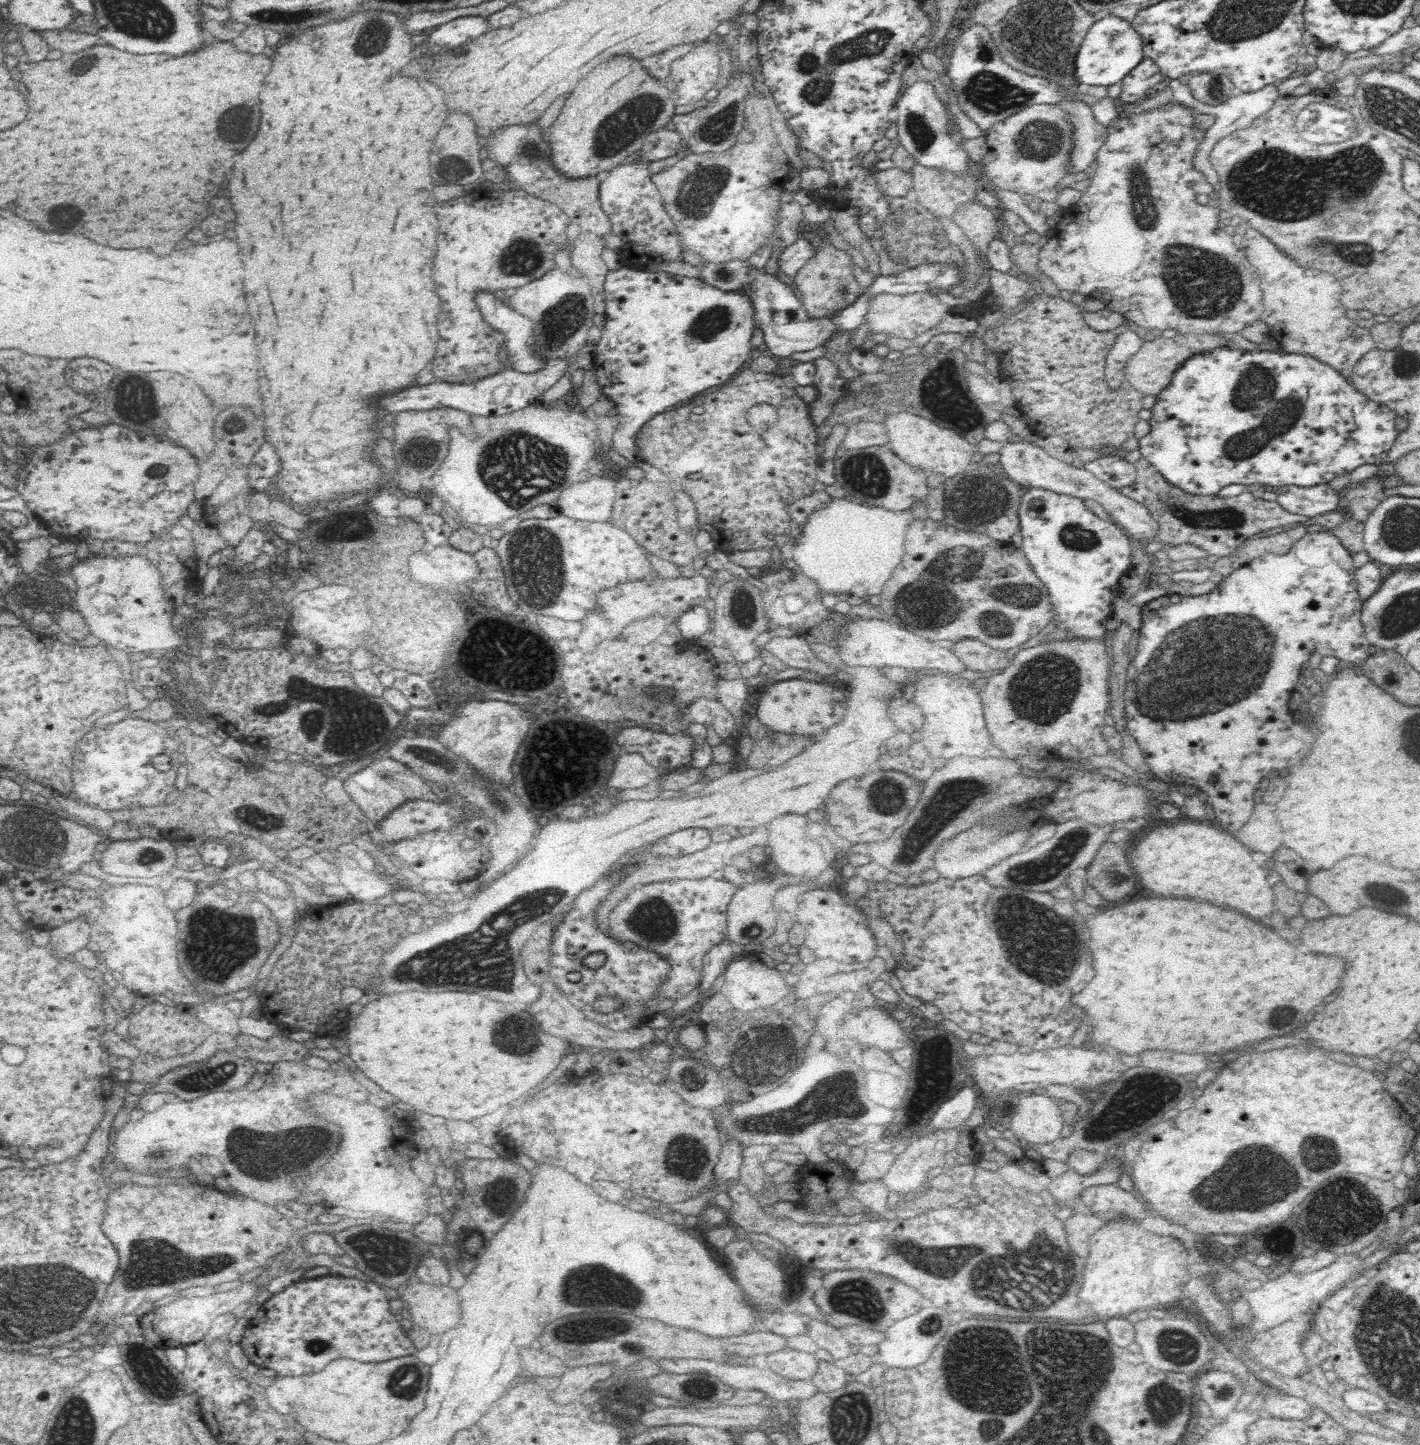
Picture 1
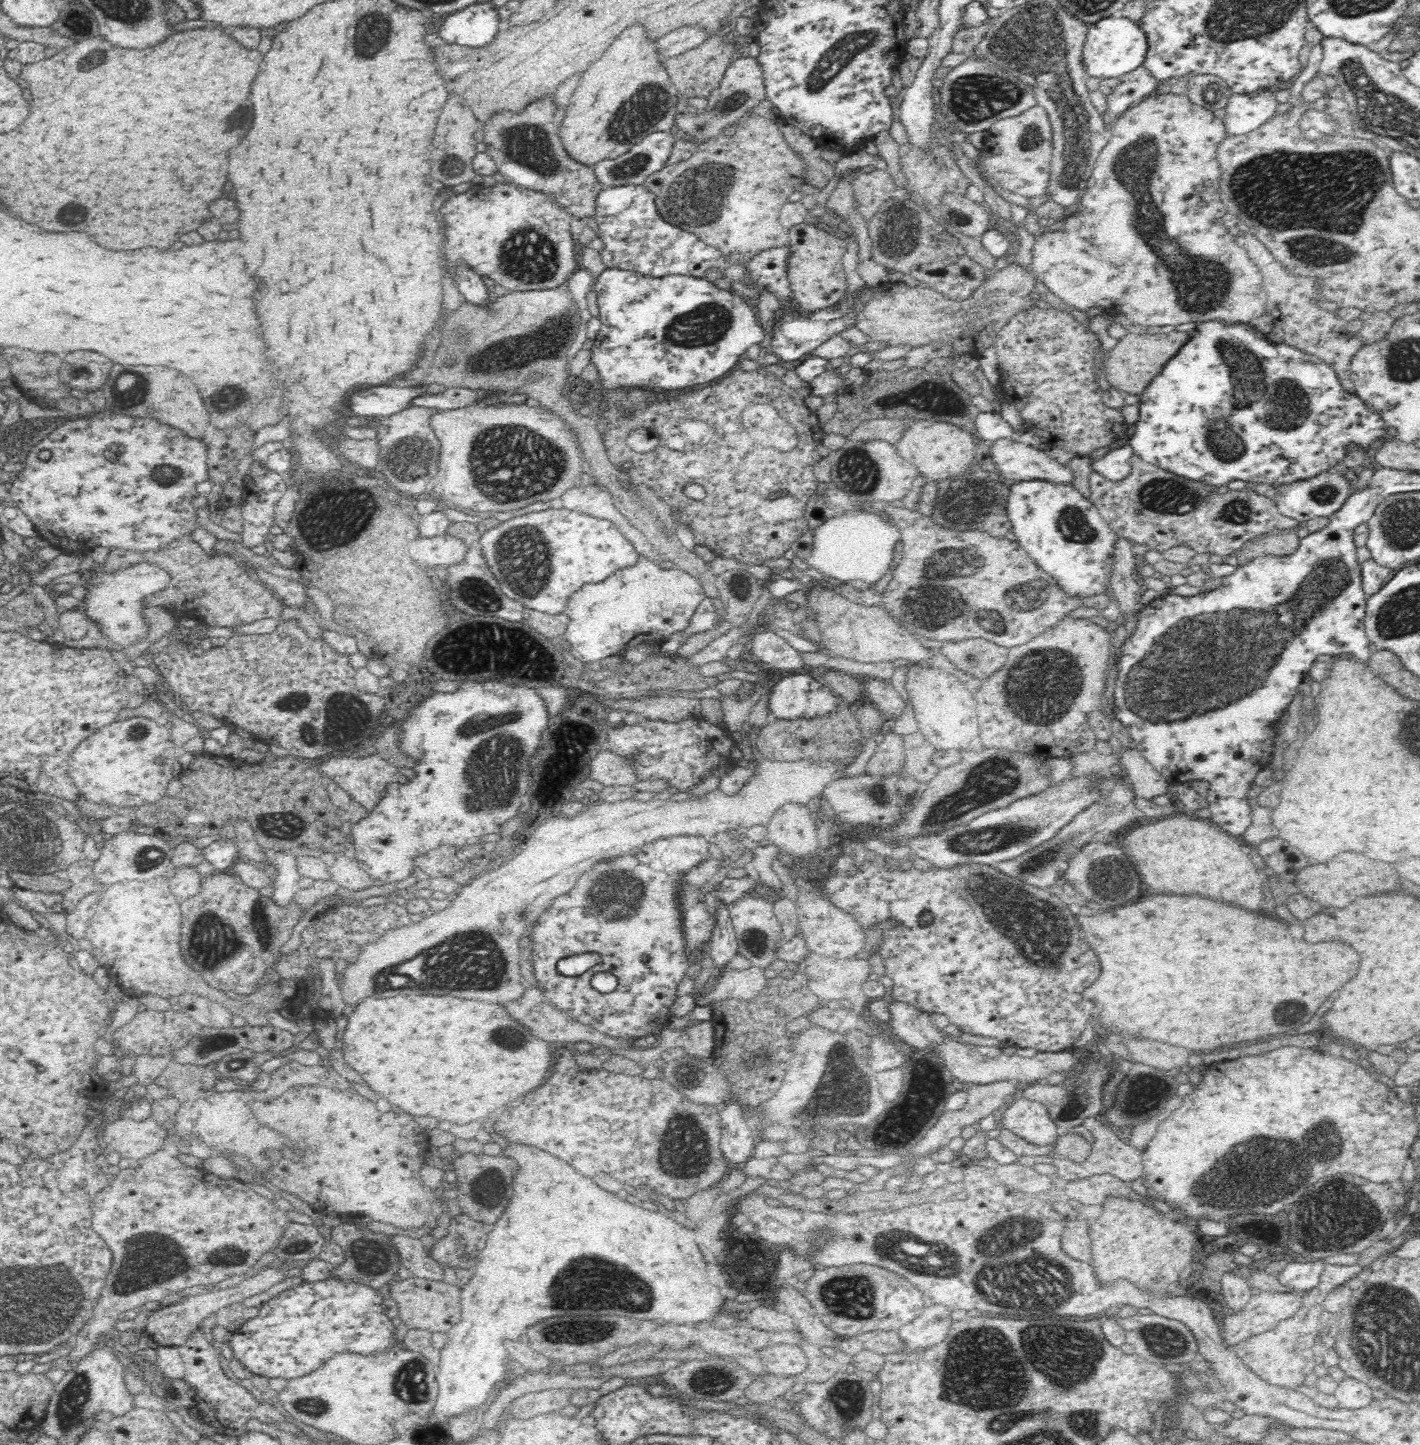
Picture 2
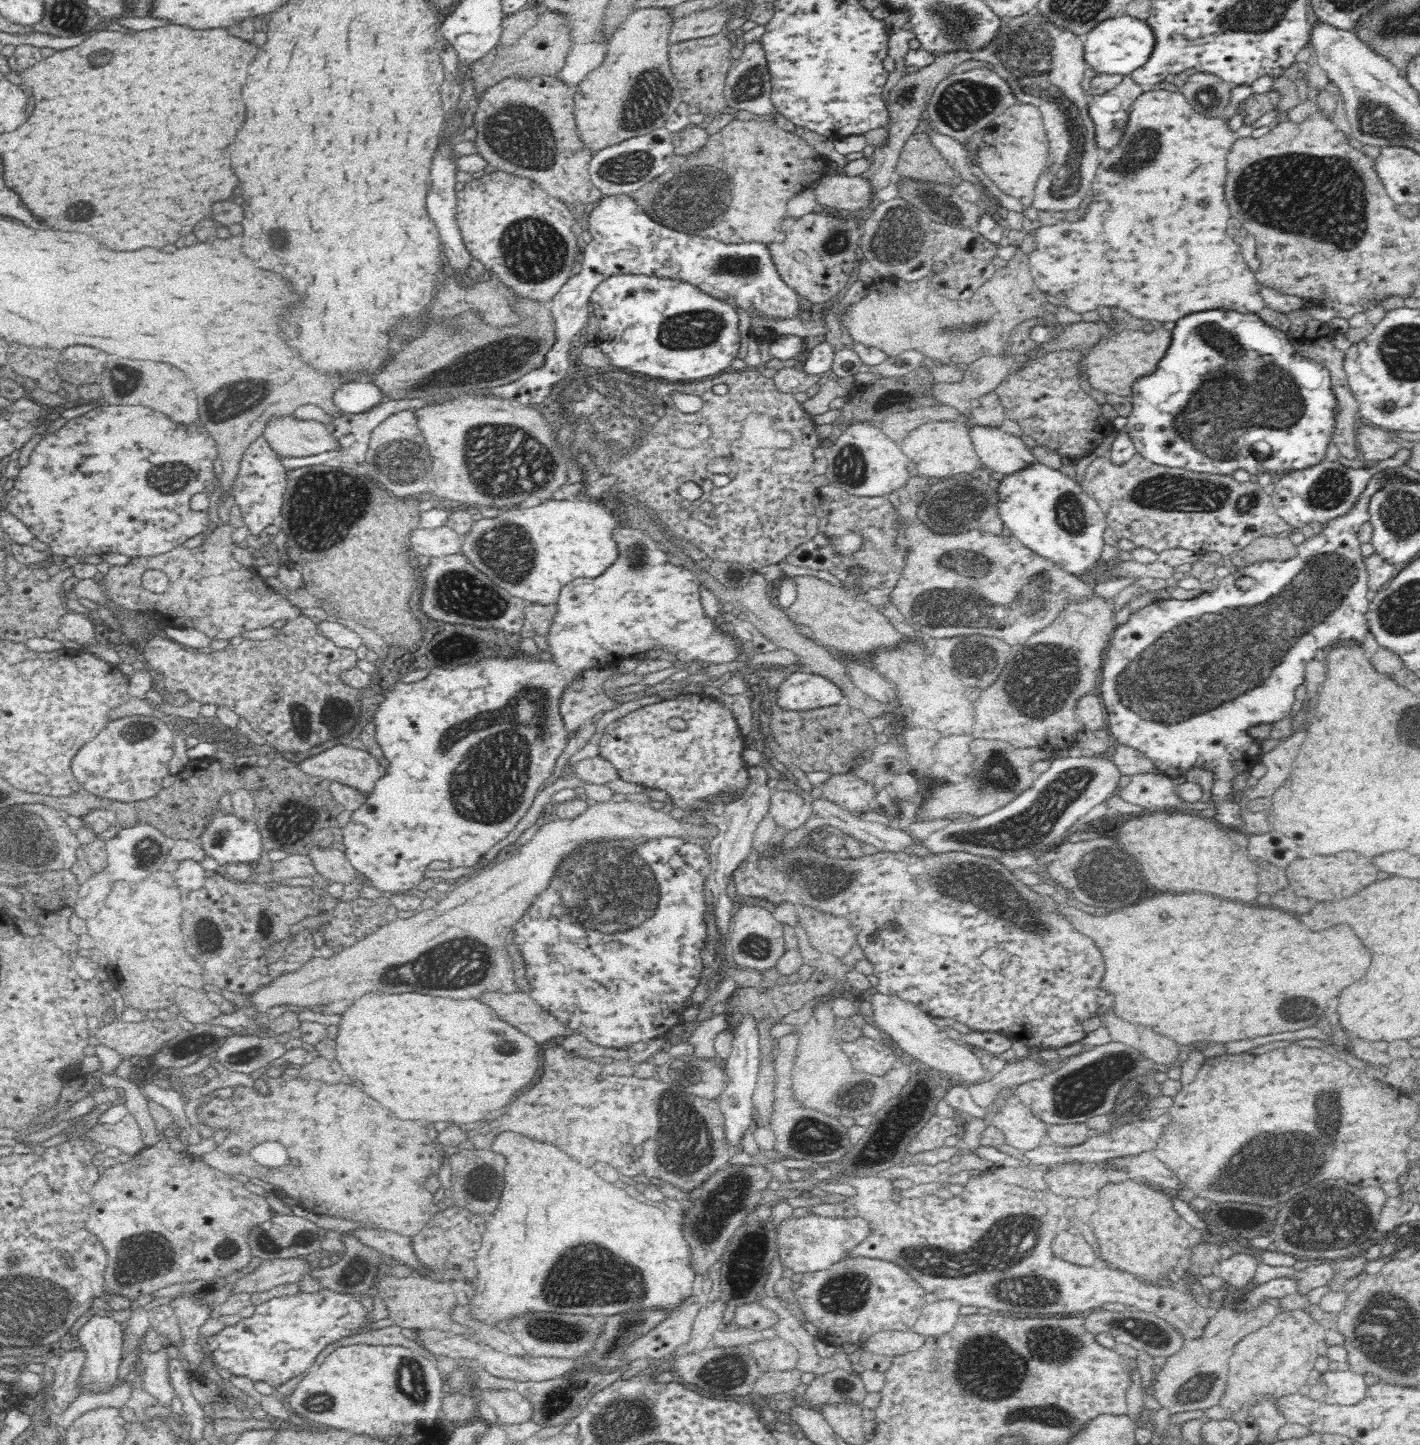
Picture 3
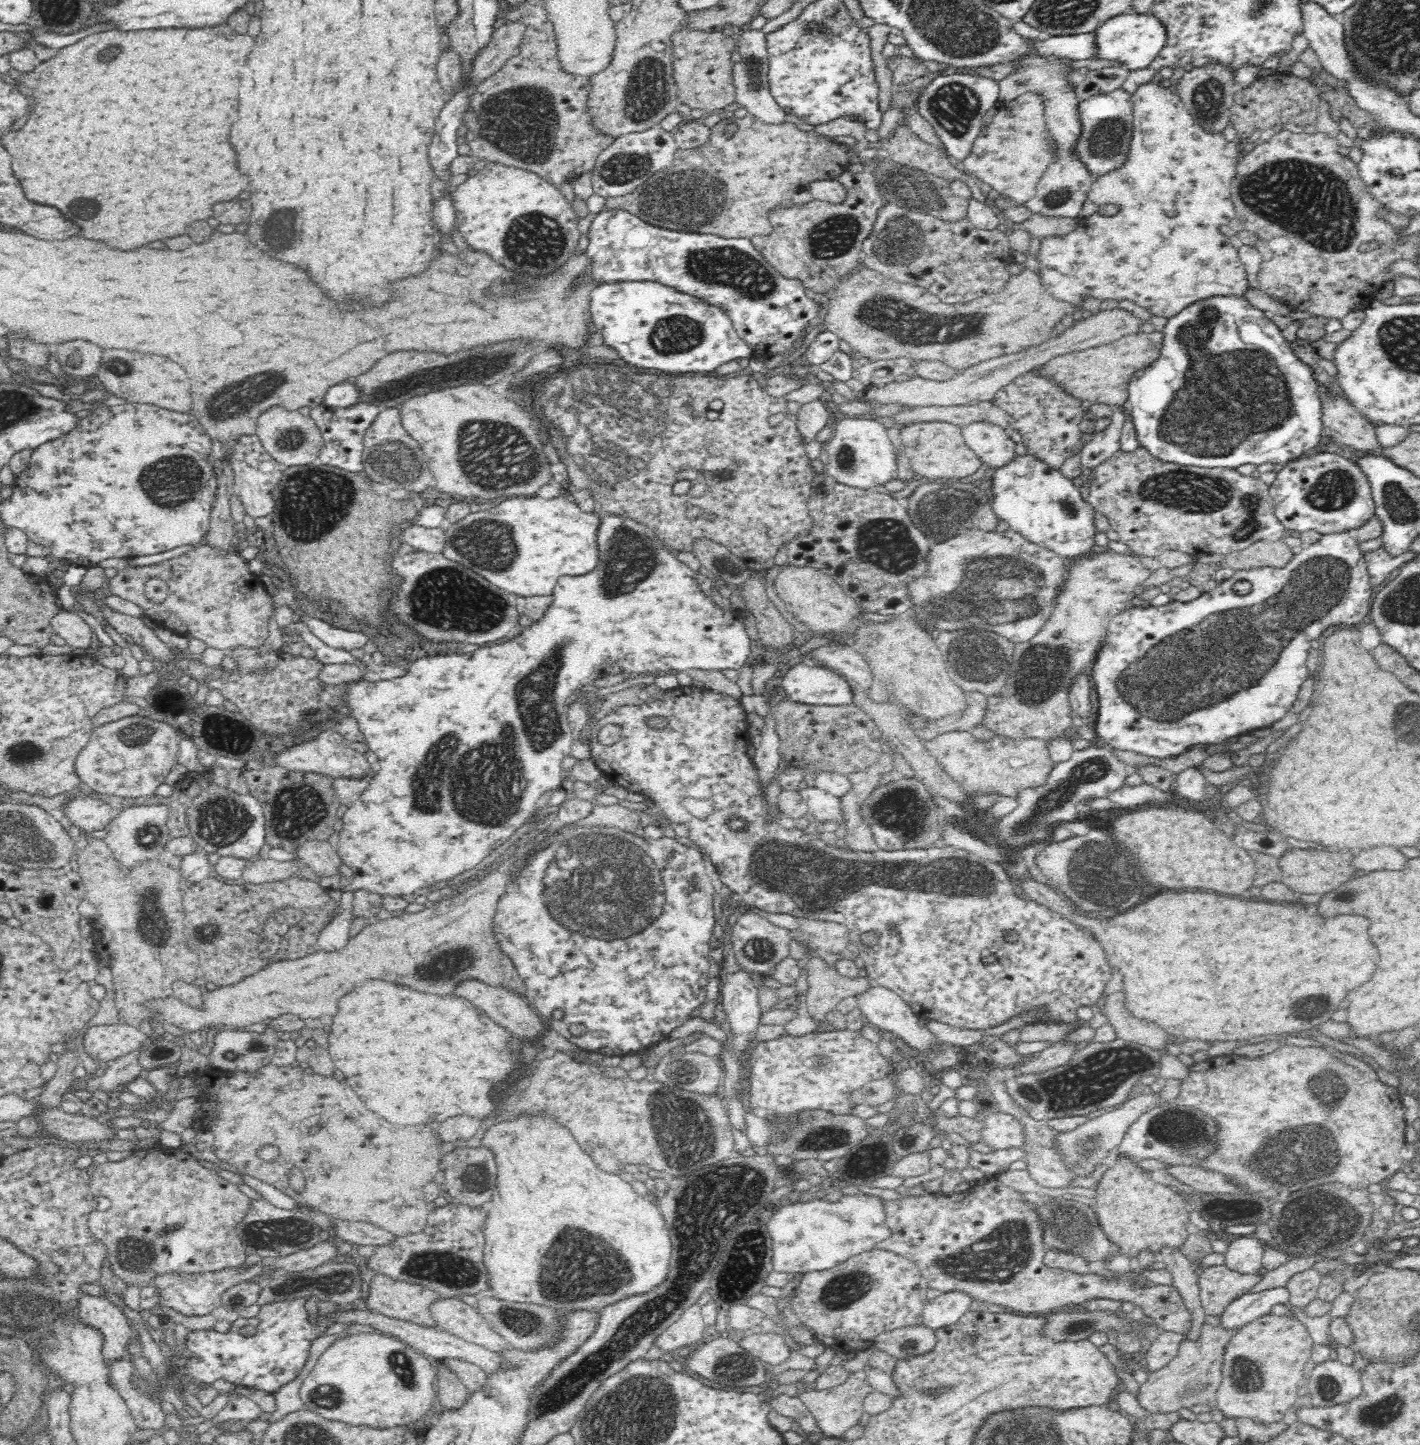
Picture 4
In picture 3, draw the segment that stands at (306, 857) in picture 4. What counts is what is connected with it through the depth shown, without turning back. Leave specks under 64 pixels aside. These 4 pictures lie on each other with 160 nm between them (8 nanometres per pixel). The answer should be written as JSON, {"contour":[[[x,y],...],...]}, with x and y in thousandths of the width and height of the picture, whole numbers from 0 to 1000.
{"contour":[[[220,585],[218,591],[224,605],[232,611],[245,612],[251,610],[251,601],[247,599],[242,587]]]}

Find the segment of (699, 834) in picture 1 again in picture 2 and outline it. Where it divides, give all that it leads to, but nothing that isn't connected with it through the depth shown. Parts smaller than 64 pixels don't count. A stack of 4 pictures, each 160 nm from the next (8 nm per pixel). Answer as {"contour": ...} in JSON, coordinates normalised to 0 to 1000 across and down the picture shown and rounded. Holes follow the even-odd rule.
{"contour":[[[475,578],[473,579],[466,580],[458,583],[458,584],[454,585],[448,592],[441,592],[435,594],[435,595],[430,596],[430,597],[423,598],[418,602],[415,603],[415,609],[413,609],[413,605],[406,610],[406,614],[410,612],[410,615],[415,615],[415,617],[418,617],[418,620],[410,620],[410,615],[407,615],[407,617],[404,617],[404,620],[399,620],[399,623],[393,621],[393,626],[390,626],[390,628],[387,628],[382,635],[378,639],[377,646],[376,646],[375,651],[375,659],[376,662],[376,673],[377,673],[377,678],[382,688],[388,693],[389,696],[396,698],[397,700],[401,702],[403,704],[408,707],[409,708],[415,709],[420,713],[425,715],[428,717],[430,722],[441,722],[443,720],[446,720],[452,717],[458,716],[463,716],[469,710],[472,710],[475,708],[474,704],[472,704],[471,698],[475,695],[477,689],[477,680],[482,678],[482,671],[484,671],[484,660],[481,656],[481,648],[480,642],[478,639],[478,633],[477,630],[477,621],[476,617],[477,617],[478,612],[481,606],[488,600],[492,599],[494,597],[499,594],[499,592],[499,579],[495,578]],[[404,659],[423,659],[424,660],[424,667],[418,669],[415,671],[415,674],[410,674],[410,675],[397,675],[394,674],[392,671],[392,666],[397,662],[404,662]],[[420,673],[432,673],[432,675],[435,677],[435,684],[432,687],[428,687],[428,688],[424,688],[421,685],[418,685],[415,682],[415,678]]]}

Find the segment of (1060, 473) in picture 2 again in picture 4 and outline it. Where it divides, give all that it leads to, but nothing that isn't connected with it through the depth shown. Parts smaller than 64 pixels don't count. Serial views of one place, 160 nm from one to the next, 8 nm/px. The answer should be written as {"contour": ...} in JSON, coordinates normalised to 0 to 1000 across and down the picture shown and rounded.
{"contour":[[[686,291],[677,296],[677,300],[680,307],[694,322],[706,324],[716,316],[715,306],[703,294]]]}

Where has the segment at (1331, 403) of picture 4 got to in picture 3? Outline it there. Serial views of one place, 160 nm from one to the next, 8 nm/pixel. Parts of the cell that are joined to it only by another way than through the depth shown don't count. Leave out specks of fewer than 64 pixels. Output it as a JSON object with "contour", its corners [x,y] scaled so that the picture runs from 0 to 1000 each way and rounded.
{"contour":[[[956,291],[955,296],[956,306],[960,317],[962,318],[969,318],[972,320],[973,318],[985,316],[987,311],[987,309],[983,304],[980,304],[979,300],[970,295],[963,292],[958,293]]]}

